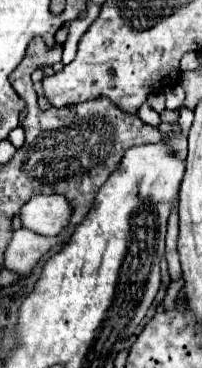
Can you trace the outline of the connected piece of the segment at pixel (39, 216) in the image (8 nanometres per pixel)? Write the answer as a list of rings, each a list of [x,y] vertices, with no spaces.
[[[34,195],[22,209],[22,225],[34,233],[58,235],[70,221],[72,205],[62,195]]]

